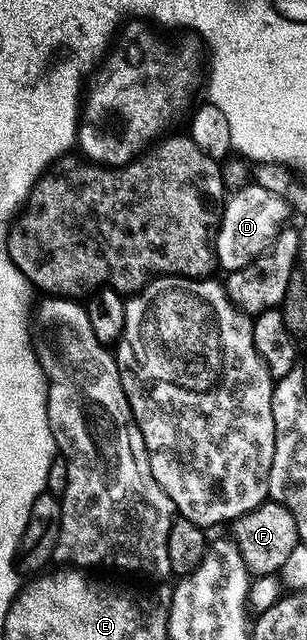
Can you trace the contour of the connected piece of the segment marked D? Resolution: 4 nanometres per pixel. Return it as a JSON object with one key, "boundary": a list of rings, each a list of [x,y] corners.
{"boundary":[[[249,183],[245,189],[239,190],[226,200],[222,210],[221,226],[217,230],[217,237],[214,241],[214,249],[217,252],[218,266],[224,272],[230,273],[241,270],[264,252],[268,252],[276,242],[278,234],[288,224],[288,217],[291,217],[291,210],[288,202],[279,198],[279,195],[272,194],[267,188],[259,187],[255,183]]]}

